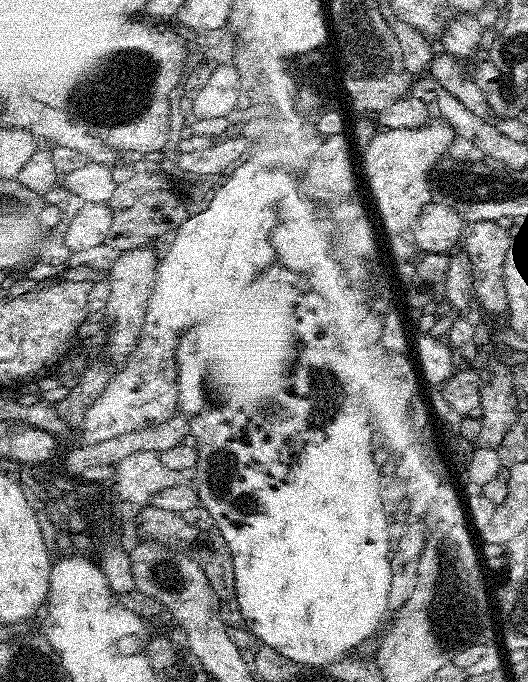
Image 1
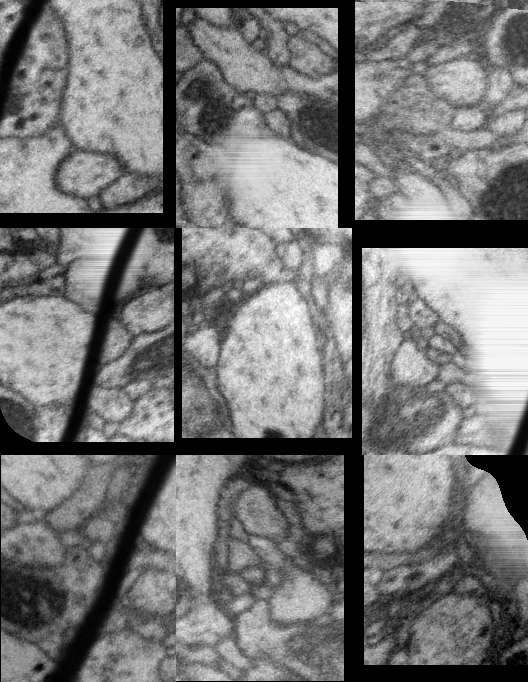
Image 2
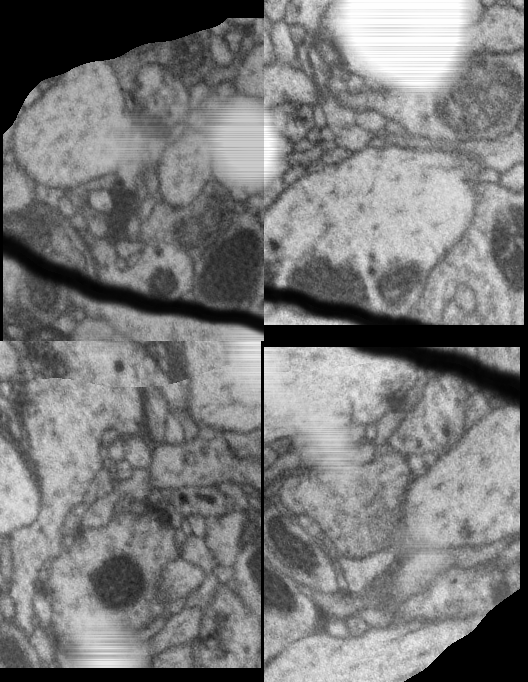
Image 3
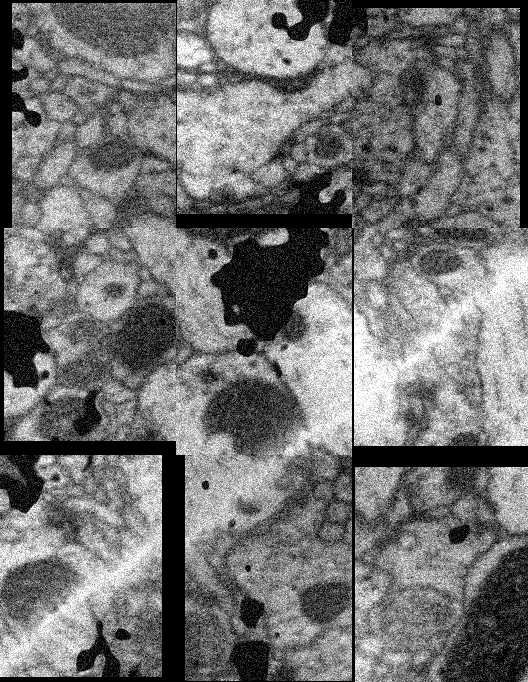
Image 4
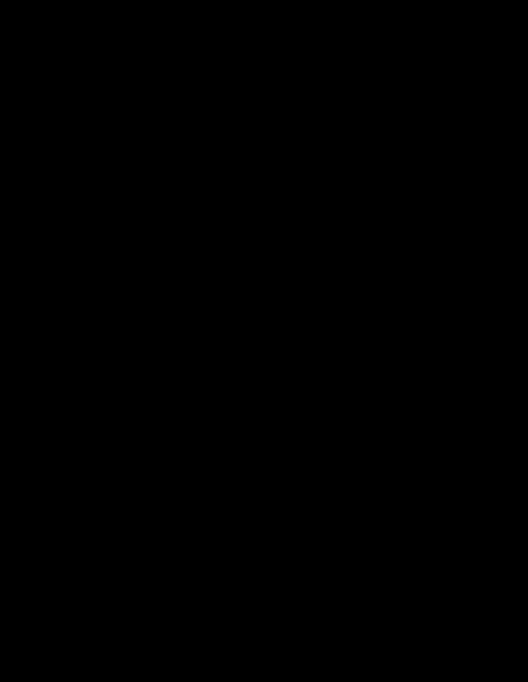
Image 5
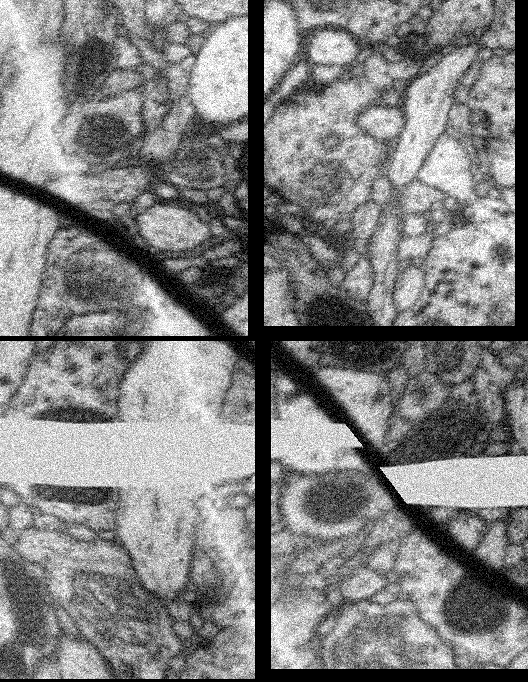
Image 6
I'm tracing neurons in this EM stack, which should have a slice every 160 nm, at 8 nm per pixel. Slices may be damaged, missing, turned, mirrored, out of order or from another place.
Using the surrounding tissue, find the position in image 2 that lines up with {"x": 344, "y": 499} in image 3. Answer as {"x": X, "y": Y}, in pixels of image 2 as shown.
{"x": 434, "y": 655}

